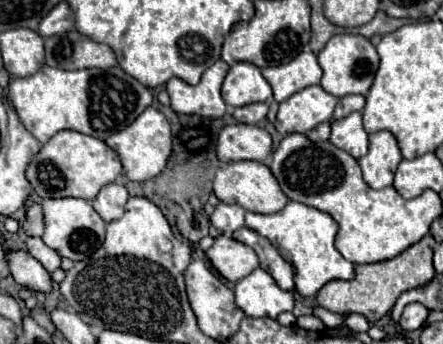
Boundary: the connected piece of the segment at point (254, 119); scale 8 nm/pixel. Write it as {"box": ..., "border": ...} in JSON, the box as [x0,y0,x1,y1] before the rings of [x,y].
{"box":[233,102,269,124],"border":[[[267,102],[247,104],[247,106],[241,106],[241,108],[235,108],[233,110],[233,118],[237,122],[245,122],[245,124],[259,124],[259,122],[265,120],[267,110],[269,110],[269,104]]]}

